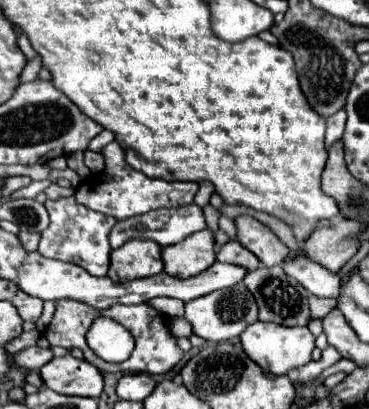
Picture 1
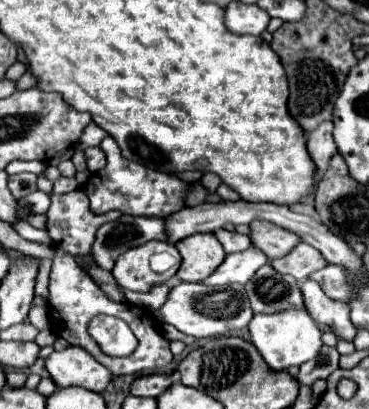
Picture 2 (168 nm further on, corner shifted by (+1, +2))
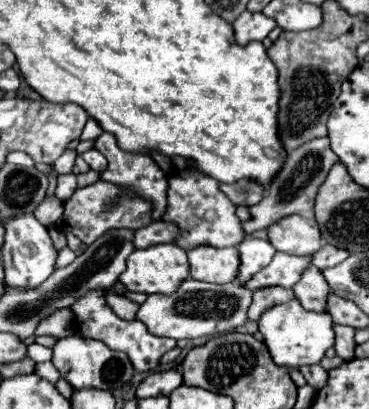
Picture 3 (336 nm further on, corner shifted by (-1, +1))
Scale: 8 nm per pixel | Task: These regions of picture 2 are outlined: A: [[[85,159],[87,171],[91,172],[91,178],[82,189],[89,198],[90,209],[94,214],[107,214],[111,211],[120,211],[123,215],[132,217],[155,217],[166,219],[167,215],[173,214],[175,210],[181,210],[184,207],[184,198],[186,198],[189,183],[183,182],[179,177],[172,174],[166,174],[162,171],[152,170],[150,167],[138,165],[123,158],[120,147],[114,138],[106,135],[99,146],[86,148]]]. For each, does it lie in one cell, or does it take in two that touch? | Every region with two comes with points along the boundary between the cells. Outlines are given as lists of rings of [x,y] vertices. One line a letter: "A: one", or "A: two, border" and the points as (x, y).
A: two, border (99, 146), (104, 153), (106, 163), (100, 169), (91, 173)

